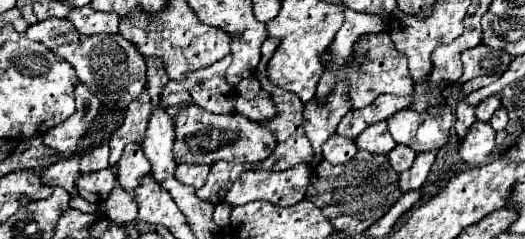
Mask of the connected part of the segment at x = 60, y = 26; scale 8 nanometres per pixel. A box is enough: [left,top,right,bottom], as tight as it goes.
[26,19,146,109]

